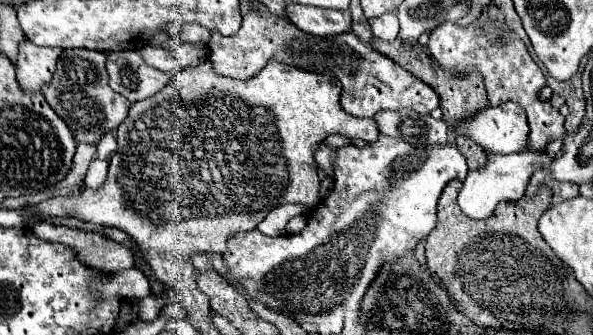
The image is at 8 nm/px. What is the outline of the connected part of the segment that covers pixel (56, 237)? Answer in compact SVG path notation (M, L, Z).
M41 220L33 226L33 232L37 238L43 238L47 242L61 242L65 246L71 246L77 250L79 258L93 268L117 272L117 270L129 270L135 266L133 252L129 246L119 244L115 240L109 240L101 232L87 232L77 228L67 228L61 224L53 224L47 220Z

